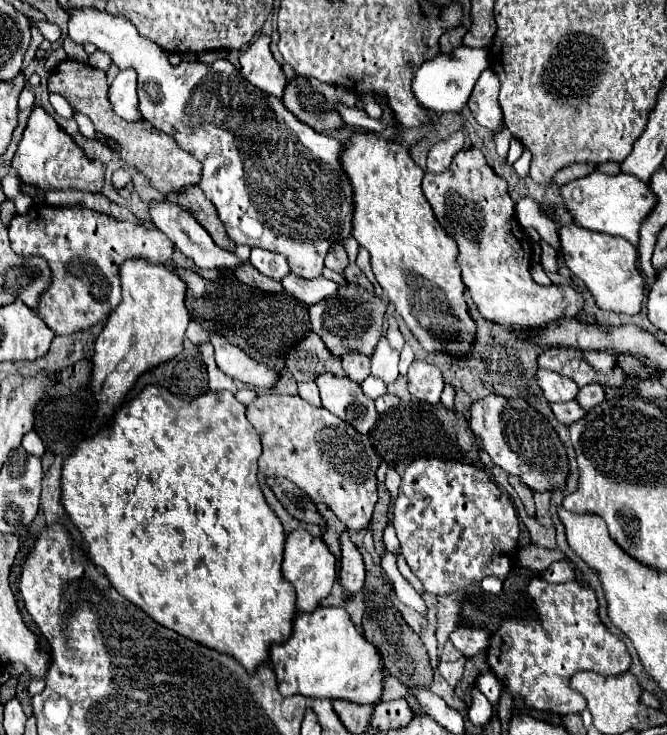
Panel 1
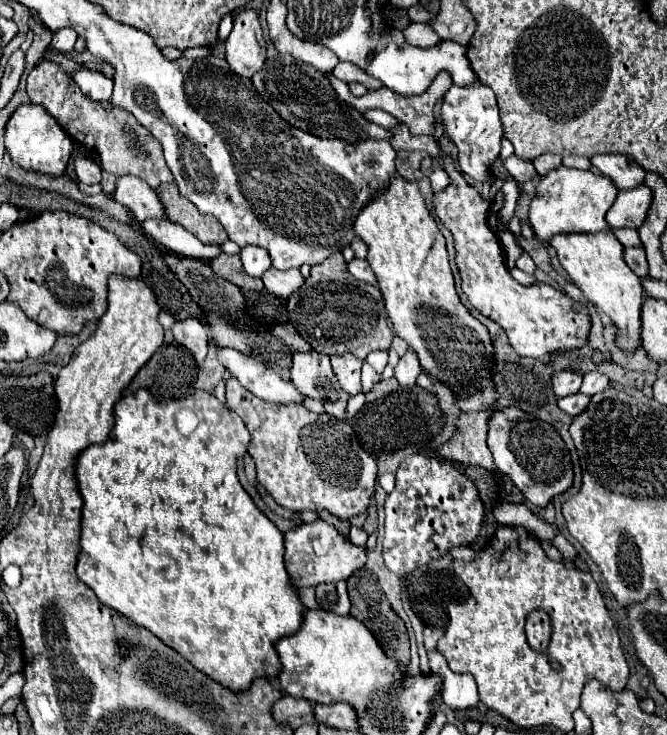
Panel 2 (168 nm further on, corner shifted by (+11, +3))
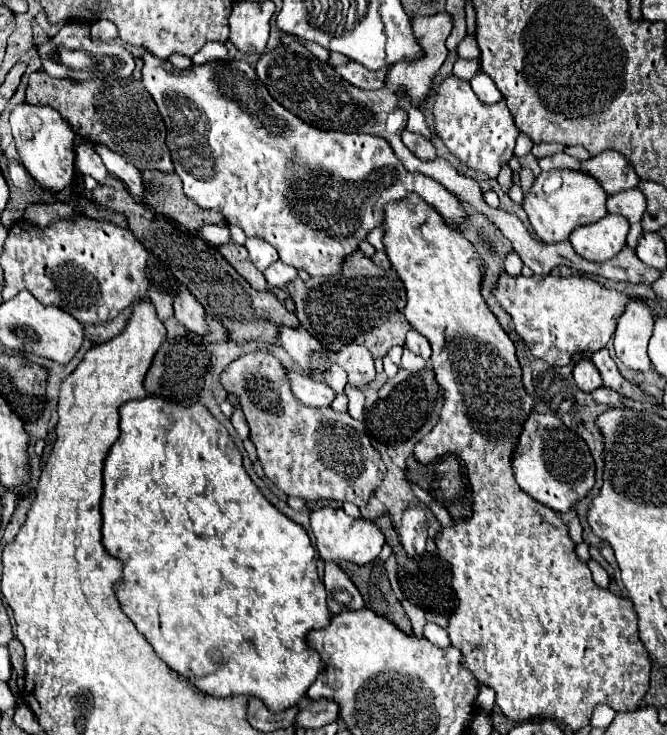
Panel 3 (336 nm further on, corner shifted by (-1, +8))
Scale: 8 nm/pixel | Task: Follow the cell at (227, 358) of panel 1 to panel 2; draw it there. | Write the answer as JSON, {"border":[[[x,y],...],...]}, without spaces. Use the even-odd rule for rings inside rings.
{"border":[[[216,347],[216,357],[224,365],[224,369],[230,371],[230,375],[234,379],[238,379],[248,391],[252,391],[260,399],[270,401],[270,403],[292,403],[292,401],[300,403],[302,401],[302,395],[296,391],[296,387],[292,383],[288,383],[288,381],[282,381],[280,375],[274,369],[270,369],[268,365],[258,363],[256,359],[244,355],[244,353],[236,351],[236,349],[228,349],[228,347]]]}

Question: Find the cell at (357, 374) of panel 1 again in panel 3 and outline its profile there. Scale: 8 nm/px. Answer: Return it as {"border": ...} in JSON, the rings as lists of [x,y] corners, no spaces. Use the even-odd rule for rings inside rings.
{"border":[[[342,346],[342,350],[336,354],[336,362],[346,370],[348,374],[348,384],[350,386],[366,386],[374,380],[374,358],[364,346]]]}

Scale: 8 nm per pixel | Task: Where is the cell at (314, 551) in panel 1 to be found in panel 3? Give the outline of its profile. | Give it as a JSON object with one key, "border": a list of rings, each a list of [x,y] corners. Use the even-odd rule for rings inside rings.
{"border":[[[322,508],[322,510],[314,510],[310,516],[310,524],[312,524],[312,532],[316,536],[316,546],[318,546],[318,554],[324,562],[340,562],[340,560],[350,560],[358,566],[364,566],[368,562],[372,562],[374,558],[378,558],[386,538],[382,534],[382,530],[368,518],[350,518],[342,508]]]}

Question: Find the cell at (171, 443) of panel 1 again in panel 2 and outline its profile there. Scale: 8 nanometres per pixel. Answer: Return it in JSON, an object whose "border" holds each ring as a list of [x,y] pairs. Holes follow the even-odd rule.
{"border":[[[138,389],[136,393],[122,397],[116,403],[114,417],[116,417],[116,427],[120,425],[120,435],[112,433],[106,443],[90,445],[76,457],[74,479],[78,483],[78,491],[84,501],[80,541],[78,541],[80,553],[78,553],[78,563],[76,563],[78,577],[90,589],[94,589],[96,597],[104,605],[116,609],[118,613],[126,615],[134,623],[152,631],[164,643],[168,643],[168,647],[176,649],[182,657],[186,657],[196,669],[210,675],[224,687],[230,687],[232,691],[242,691],[242,689],[248,689],[252,679],[256,677],[276,677],[278,675],[276,671],[280,671],[280,661],[278,661],[274,643],[282,639],[284,635],[292,635],[300,627],[304,607],[284,569],[282,533],[254,505],[254,501],[250,499],[250,495],[242,489],[238,481],[238,473],[236,473],[238,459],[242,459],[248,453],[248,443],[250,443],[250,435],[248,435],[248,429],[244,427],[244,421],[234,411],[230,411],[224,403],[220,403],[212,393],[202,391],[202,389],[195,390],[184,399],[173,401],[172,399],[158,401],[148,389]]]}

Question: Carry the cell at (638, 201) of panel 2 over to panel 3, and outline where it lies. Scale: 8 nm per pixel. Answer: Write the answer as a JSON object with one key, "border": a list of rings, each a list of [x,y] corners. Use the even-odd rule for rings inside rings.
{"border":[[[638,188],[624,190],[620,194],[612,194],[612,196],[608,196],[606,210],[610,214],[620,214],[620,216],[624,216],[624,218],[630,220],[628,246],[634,250],[636,248],[636,242],[638,242],[638,238],[642,234],[640,220],[642,220],[642,214],[646,210],[646,198],[644,198],[644,194]]]}

